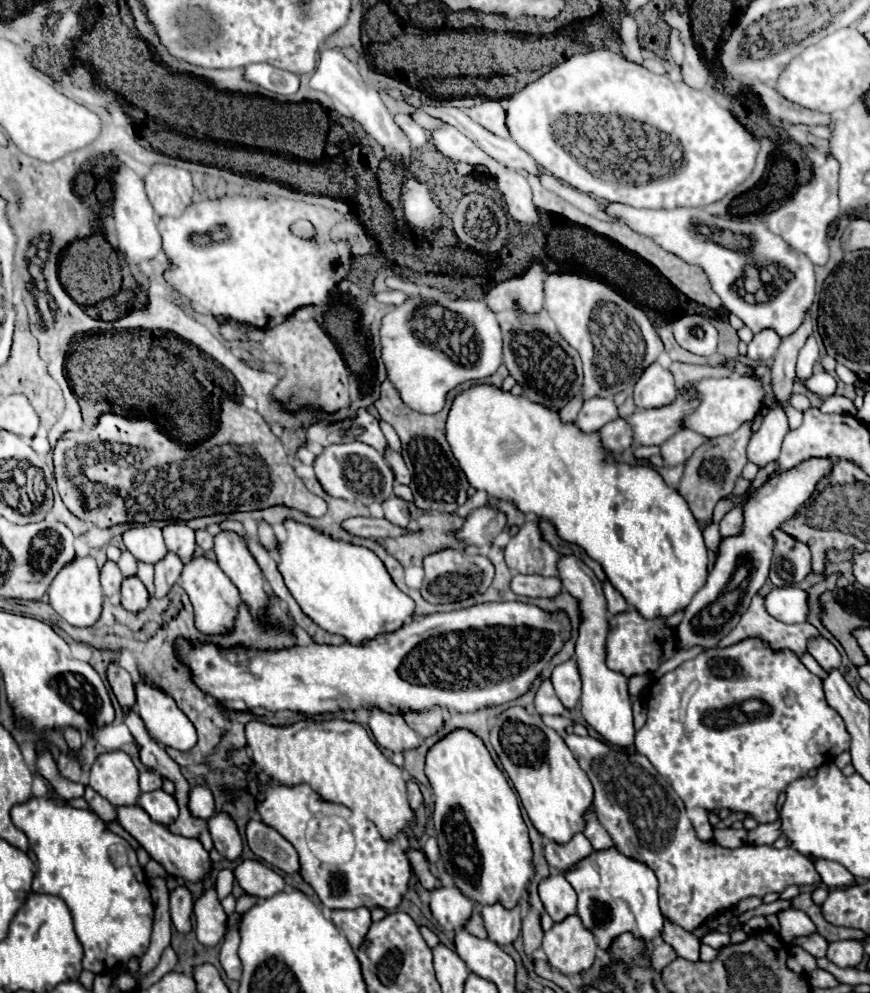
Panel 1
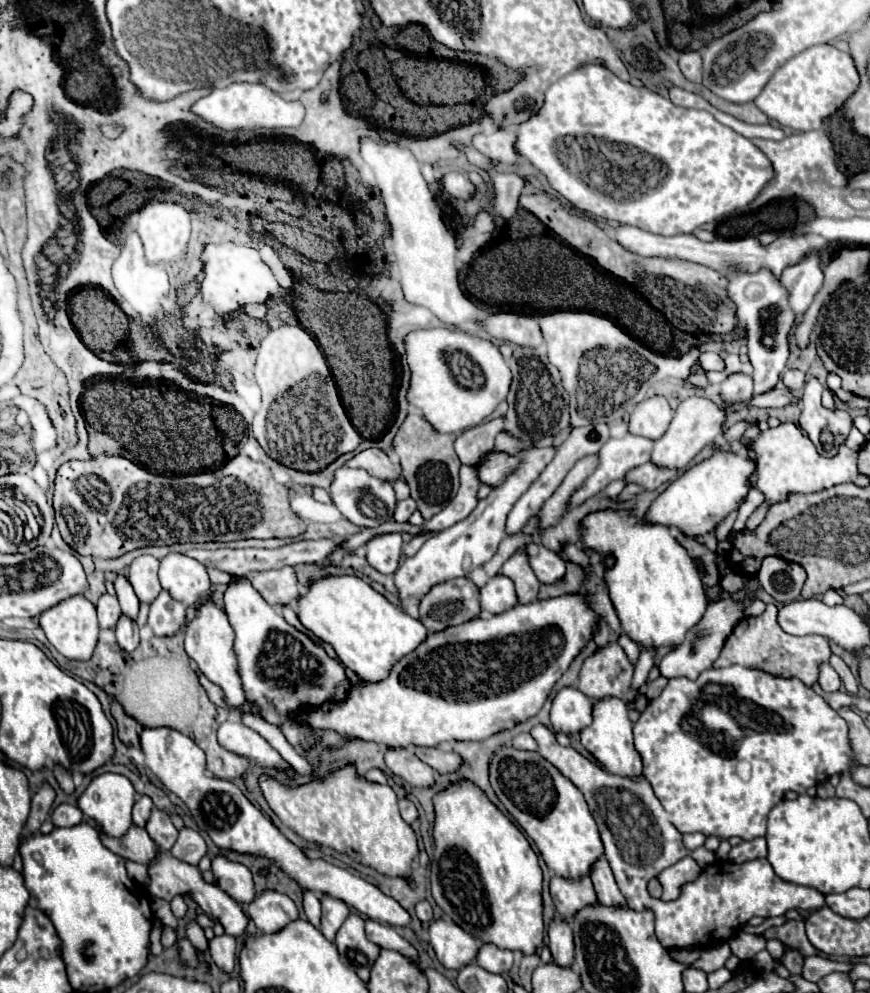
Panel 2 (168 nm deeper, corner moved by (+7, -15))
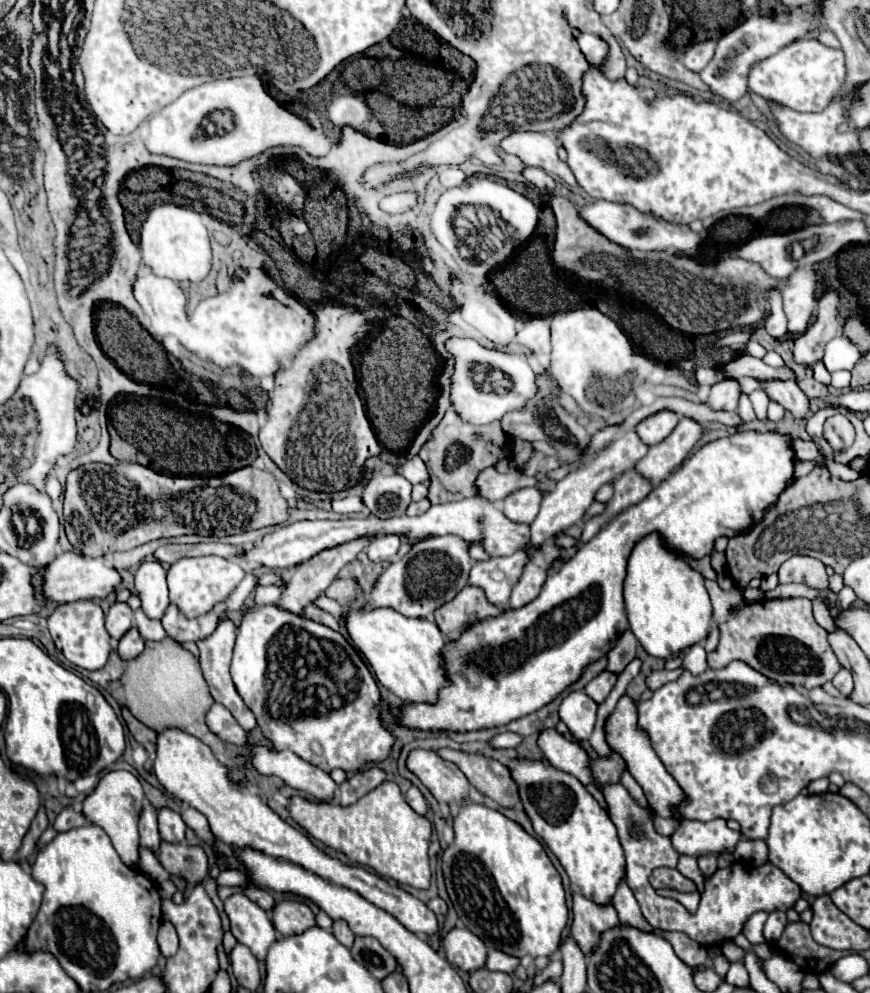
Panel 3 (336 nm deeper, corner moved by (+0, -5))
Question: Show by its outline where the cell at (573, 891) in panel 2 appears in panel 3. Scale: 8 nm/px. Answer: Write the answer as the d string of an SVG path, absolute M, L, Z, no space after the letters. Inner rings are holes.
M574 894L572 914L574 914L572 938L586 956L596 948L596 942L600 942L600 934L604 934L604 930L620 926L614 906L610 904L598 906L592 900L584 898L582 894Z

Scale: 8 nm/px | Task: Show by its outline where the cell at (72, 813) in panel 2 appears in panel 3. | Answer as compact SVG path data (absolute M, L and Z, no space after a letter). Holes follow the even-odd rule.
M64 808L58 818L54 820L54 830L56 832L68 832L72 828L78 828L78 826L84 826L86 824L86 818L82 812L76 812L74 808Z

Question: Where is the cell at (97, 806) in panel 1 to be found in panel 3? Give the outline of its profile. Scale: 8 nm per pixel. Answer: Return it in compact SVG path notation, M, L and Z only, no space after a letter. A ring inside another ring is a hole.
M162 842L158 850L158 862L172 876L180 876L186 882L204 884L210 878L210 864L202 846Z

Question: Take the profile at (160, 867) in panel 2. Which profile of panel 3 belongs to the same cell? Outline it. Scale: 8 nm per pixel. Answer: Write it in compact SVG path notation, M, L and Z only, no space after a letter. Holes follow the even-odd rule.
M238 892L224 900L230 928L236 940L250 948L250 952L264 962L268 948L278 940L276 928L266 910L252 902L244 892Z

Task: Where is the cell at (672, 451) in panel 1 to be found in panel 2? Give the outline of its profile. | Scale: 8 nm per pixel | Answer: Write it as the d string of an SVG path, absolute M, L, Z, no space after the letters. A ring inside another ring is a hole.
M647 462L643 466L633 468L625 478L627 478L627 482L639 482L645 490L655 490L663 482L675 480L677 476L679 476L677 468L657 468L657 464Z

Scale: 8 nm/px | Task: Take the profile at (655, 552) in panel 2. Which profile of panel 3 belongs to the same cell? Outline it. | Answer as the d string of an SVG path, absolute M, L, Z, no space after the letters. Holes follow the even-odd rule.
M648 534L632 550L624 580L624 600L630 630L636 634L640 646L654 658L668 660L708 638L712 604L704 588L704 578L694 572L682 556L668 550L658 534Z

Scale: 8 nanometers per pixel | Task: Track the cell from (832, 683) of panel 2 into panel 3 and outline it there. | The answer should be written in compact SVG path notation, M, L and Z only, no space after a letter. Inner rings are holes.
M842 668L842 670L834 676L832 684L836 686L836 690L838 690L842 696L850 698L850 694L852 694L852 690L854 690L854 682L852 682L852 674L850 674L848 670Z

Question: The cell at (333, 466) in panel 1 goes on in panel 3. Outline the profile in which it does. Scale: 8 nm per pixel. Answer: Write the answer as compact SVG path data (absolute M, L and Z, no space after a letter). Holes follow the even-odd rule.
M374 472L368 486L364 488L364 504L378 518L404 516L410 498L412 484L400 474Z

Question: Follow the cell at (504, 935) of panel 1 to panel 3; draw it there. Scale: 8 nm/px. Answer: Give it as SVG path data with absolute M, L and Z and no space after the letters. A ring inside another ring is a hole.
M490 950L488 952L488 960L486 960L486 968L492 970L492 972L506 972L506 974L512 974L516 968L518 968L520 960L518 958L512 958L500 950Z

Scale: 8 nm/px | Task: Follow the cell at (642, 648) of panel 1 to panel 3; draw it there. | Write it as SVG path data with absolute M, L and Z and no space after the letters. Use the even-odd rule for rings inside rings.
M604 670L598 678L594 678L592 682L586 684L584 692L598 704L598 702L604 702L604 700L606 700L606 696L608 696L610 690L614 688L614 684L616 684L616 674Z

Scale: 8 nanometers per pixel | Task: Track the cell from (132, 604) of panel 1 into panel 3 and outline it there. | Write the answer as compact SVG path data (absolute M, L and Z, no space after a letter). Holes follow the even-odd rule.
M130 628L126 632L126 636L118 642L118 648L116 648L116 652L118 652L118 656L122 660L132 660L142 650L144 650L144 640L142 640L142 636L140 636L140 632L136 628Z

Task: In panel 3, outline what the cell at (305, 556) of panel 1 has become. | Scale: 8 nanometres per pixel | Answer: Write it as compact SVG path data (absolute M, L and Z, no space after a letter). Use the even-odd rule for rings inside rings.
M362 606L350 608L346 618L348 634L354 646L370 662L378 682L394 692L404 702L428 702L436 704L438 690L448 686L448 670L444 668L444 636L432 620L406 618L392 608L378 608L364 612Z

